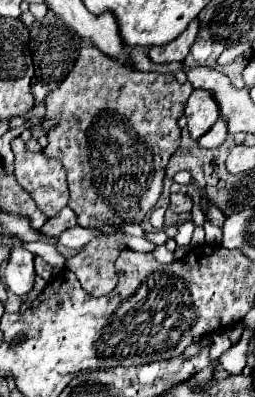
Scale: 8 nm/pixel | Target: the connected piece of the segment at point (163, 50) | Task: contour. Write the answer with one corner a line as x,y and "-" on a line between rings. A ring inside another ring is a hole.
193,19
189,23
189,27
171,43
163,45
163,47
151,47
149,49
149,57
155,63
171,63
171,61
183,61
189,53
189,47
193,45
195,37
199,31
199,19

